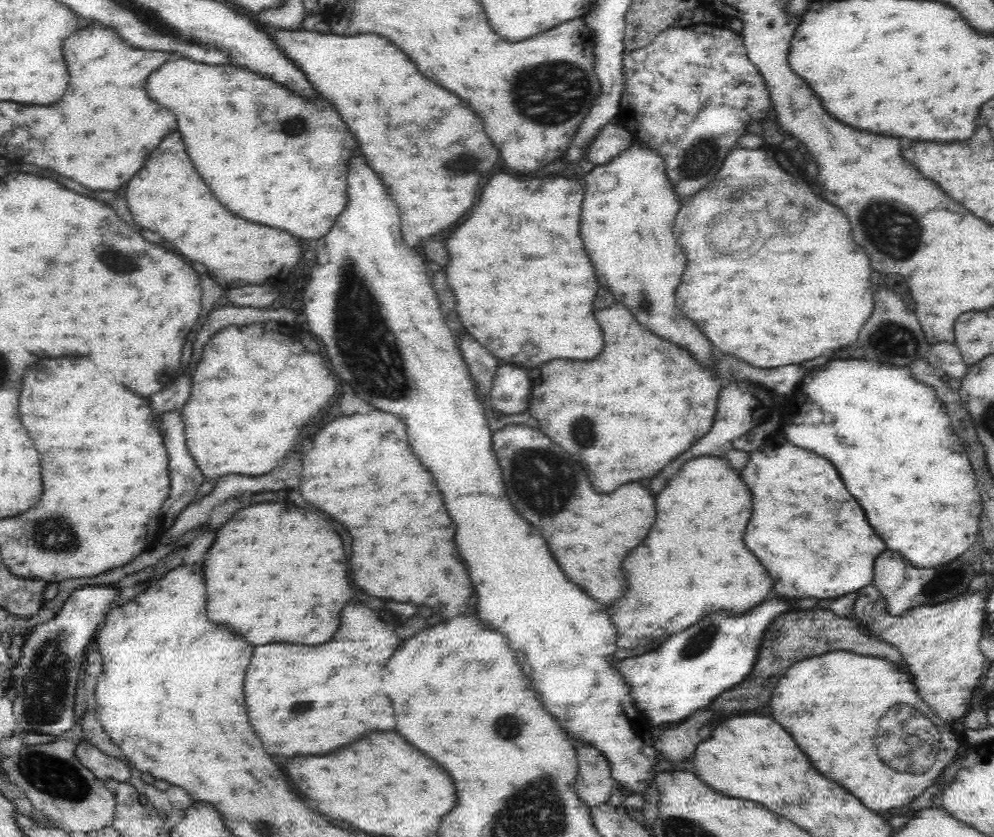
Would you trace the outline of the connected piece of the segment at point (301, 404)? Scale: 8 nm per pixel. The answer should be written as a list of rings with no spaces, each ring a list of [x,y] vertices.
[[[269,320],[266,322],[256,322],[250,326],[234,326],[223,328],[220,332],[215,333],[213,337],[204,346],[204,354],[196,364],[196,374],[194,374],[194,388],[192,388],[192,396],[184,406],[182,418],[186,424],[186,444],[188,450],[192,454],[192,458],[196,460],[198,468],[204,472],[206,478],[220,478],[226,474],[242,474],[242,476],[262,476],[270,470],[274,470],[278,466],[278,460],[282,460],[286,456],[286,452],[296,444],[302,428],[306,426],[306,422],[316,416],[320,412],[320,408],[330,400],[330,396],[336,394],[338,390],[338,382],[330,376],[328,368],[322,364],[322,358],[318,354],[310,354],[308,350],[294,336],[293,327]]]

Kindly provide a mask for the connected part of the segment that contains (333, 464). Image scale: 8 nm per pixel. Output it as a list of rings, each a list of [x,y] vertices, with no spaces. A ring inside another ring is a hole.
[[[376,410],[376,418],[372,412],[338,416],[328,426],[324,426],[314,438],[314,448],[308,452],[308,456],[302,458],[300,490],[306,502],[342,522],[350,532],[352,580],[366,594],[376,598],[390,598],[394,602],[436,606],[448,616],[458,614],[456,606],[466,604],[470,598],[472,584],[454,544],[456,526],[444,508],[442,494],[438,492],[434,478],[414,458],[412,448],[408,446],[406,426],[396,416]]]

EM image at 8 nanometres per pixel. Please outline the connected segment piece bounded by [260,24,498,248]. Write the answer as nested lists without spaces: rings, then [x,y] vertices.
[[[269,24],[260,26],[266,29],[268,35],[276,41],[277,47],[305,73],[306,79],[320,96],[333,104],[342,120],[348,124],[348,130],[356,136],[358,146],[366,156],[366,164],[370,164],[370,168],[382,176],[386,192],[390,192],[392,200],[398,206],[404,206],[400,208],[400,216],[406,246],[414,248],[420,244],[420,240],[446,230],[474,206],[480,178],[492,170],[498,158],[498,150],[486,138],[482,120],[470,108],[460,106],[462,100],[458,100],[458,96],[426,80],[410,62],[410,58],[402,50],[398,52],[398,48],[382,36],[334,36],[303,28],[284,30]]]

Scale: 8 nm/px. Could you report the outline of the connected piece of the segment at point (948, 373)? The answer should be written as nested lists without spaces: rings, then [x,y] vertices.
[[[939,342],[930,347],[927,363],[938,369],[947,379],[966,376],[967,366],[955,343]]]

